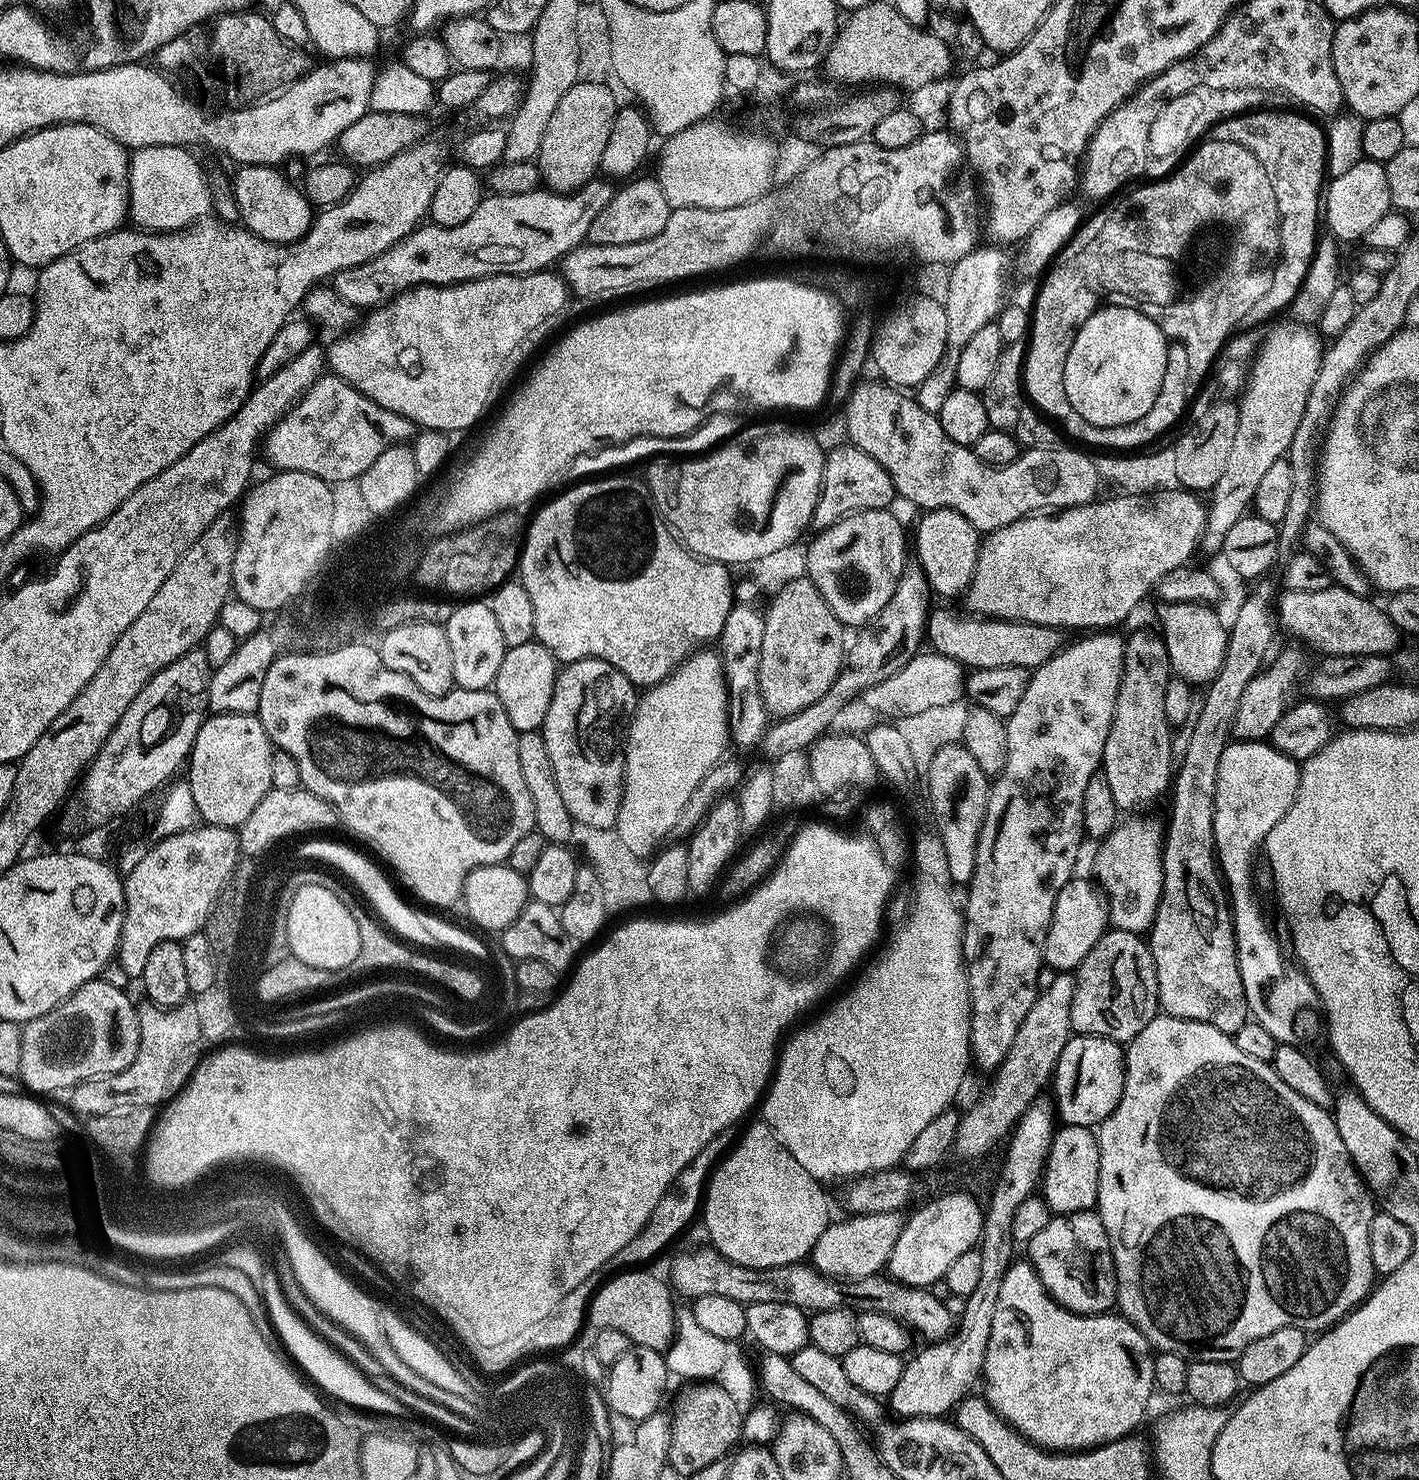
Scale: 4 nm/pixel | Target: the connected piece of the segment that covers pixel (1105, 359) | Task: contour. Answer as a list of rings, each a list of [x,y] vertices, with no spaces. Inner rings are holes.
[[[1101,306],[1076,330],[1070,354],[1066,358],[1064,385],[1070,406],[1074,406],[1086,422],[1103,428],[1121,428],[1150,414],[1154,398],[1158,398],[1158,390],[1162,390],[1162,374],[1166,374],[1166,354],[1170,343],[1159,323],[1150,317],[1148,312],[1139,312],[1137,308]]]

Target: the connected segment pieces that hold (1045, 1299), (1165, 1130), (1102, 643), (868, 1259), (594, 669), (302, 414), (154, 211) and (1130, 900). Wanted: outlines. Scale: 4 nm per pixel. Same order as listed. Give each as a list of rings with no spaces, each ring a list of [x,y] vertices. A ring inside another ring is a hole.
[[[1017,1259],[1006,1270],[1002,1278],[1002,1290],[998,1290],[998,1302],[994,1302],[994,1318],[990,1322],[990,1338],[984,1354],[984,1369],[982,1371],[982,1385],[984,1384],[983,1399],[989,1407],[997,1412],[1011,1428],[1016,1429],[1021,1436],[1025,1436],[1031,1444],[1036,1444],[1049,1452],[1082,1452],[1090,1448],[1099,1448],[1102,1444],[1108,1444],[1111,1440],[1120,1440],[1124,1436],[1133,1435],[1135,1429],[1144,1420],[1144,1411],[1148,1408],[1148,1399],[1154,1393],[1152,1382],[1151,1355],[1144,1356],[1140,1360],[1140,1372],[1128,1353],[1128,1348],[1116,1337],[1112,1328],[1125,1327],[1126,1321],[1120,1314],[1105,1314],[1103,1316],[1079,1316],[1068,1312],[1059,1304],[1055,1304],[1044,1287],[1036,1278],[1036,1274],[1027,1259]]]
[[[1158,1014],[1153,1020],[1146,1022],[1145,1028],[1127,1045],[1124,1057],[1124,1093],[1118,1106],[1114,1106],[1112,1113],[1098,1126],[1098,1139],[1100,1142],[1100,1165],[1098,1166],[1098,1198],[1094,1210],[1100,1215],[1106,1238],[1116,1240],[1116,1236],[1112,1236],[1112,1232],[1128,1232],[1128,1236],[1120,1236],[1120,1240],[1124,1240],[1124,1244],[1120,1244],[1120,1248],[1128,1248],[1128,1252],[1136,1252],[1136,1256],[1140,1256],[1140,1304],[1144,1304],[1144,1330],[1140,1336],[1143,1342],[1153,1344],[1157,1353],[1178,1354],[1189,1362],[1205,1360],[1206,1362],[1230,1364],[1239,1361],[1242,1350],[1246,1350],[1246,1346],[1250,1342],[1254,1342],[1254,1338],[1262,1338],[1265,1334],[1274,1334],[1274,1330],[1283,1328],[1327,1329],[1348,1315],[1372,1291],[1374,1273],[1370,1258],[1370,1222],[1376,1217],[1378,1208],[1367,1184],[1354,1166],[1350,1154],[1346,1154],[1346,1142],[1342,1142],[1342,1134],[1338,1134],[1335,1115],[1327,1108],[1314,1106],[1314,1102],[1306,1102],[1306,1098],[1302,1098],[1302,1094],[1294,1094],[1294,1090],[1290,1090],[1290,1086],[1286,1086],[1286,1082],[1282,1082],[1282,1078],[1278,1078],[1278,1074],[1273,1070],[1269,1061],[1250,1058],[1250,1054],[1242,1054],[1242,1050],[1238,1050],[1235,1039],[1229,1033],[1218,1030],[1206,1022],[1183,1020],[1163,1014]]]
[[[1096,630],[1091,634],[1084,634],[1081,640],[1069,643],[1060,649],[1060,653],[1050,662],[1038,666],[1028,677],[1026,694],[1022,694],[1022,702],[1007,717],[1008,733],[1006,742],[1006,762],[1002,770],[996,773],[988,789],[988,809],[984,815],[984,825],[978,838],[976,847],[976,865],[972,880],[966,886],[968,892],[968,905],[963,905],[964,917],[964,971],[968,973],[968,993],[972,1003],[972,1021],[970,1022],[970,1042],[972,1043],[971,1059],[987,1074],[995,1073],[1000,1063],[1006,1058],[1010,1046],[1014,1042],[1014,1036],[1018,1034],[1018,1028],[1022,1026],[1022,1020],[1026,1014],[1030,1014],[1030,1006],[1034,1006],[1038,989],[1036,980],[1040,977],[1041,968],[1045,967],[1044,947],[1046,946],[1046,934],[1050,930],[1050,922],[1054,914],[1054,902],[1066,886],[1068,880],[1073,879],[1076,868],[1076,859],[1080,856],[1080,843],[1085,843],[1084,819],[1082,818],[1082,798],[1086,794],[1086,782],[1090,782],[1092,776],[1101,771],[1106,750],[1106,738],[1110,734],[1110,726],[1114,718],[1114,706],[1118,698],[1118,690],[1124,673],[1124,645],[1125,637],[1115,636],[1112,630]]]
[[[896,1210],[867,1212],[864,1216],[849,1215],[849,1220],[829,1223],[828,1229],[818,1238],[812,1248],[810,1263],[817,1272],[840,1282],[861,1280],[864,1276],[875,1276],[885,1271],[888,1259],[892,1257],[894,1242],[902,1234],[905,1217]]]
[[[576,660],[573,664],[563,665],[556,673],[554,694],[550,698],[550,710],[546,710],[542,731],[546,751],[550,753],[550,766],[554,766],[554,782],[558,782],[558,791],[562,793],[562,802],[566,802],[566,810],[570,810],[573,821],[579,827],[581,824],[584,830],[615,829],[624,793],[622,725],[633,711],[637,699],[637,689],[628,681],[626,674],[605,660]]]
[[[325,374],[319,382],[312,385],[311,390],[300,400],[297,400],[285,416],[280,417],[268,429],[263,441],[262,452],[268,455],[268,460],[276,470],[291,470],[314,474],[329,482],[336,480],[359,481],[360,476],[374,466],[378,454],[395,444],[408,444],[417,435],[417,425],[411,424],[402,414],[394,414],[386,410],[356,389],[350,386],[340,376]]]
[[[167,144],[137,148],[131,153],[128,162],[128,214],[137,229],[176,232],[179,228],[189,228],[196,221],[205,219],[213,211],[213,193],[210,188],[208,192],[208,184],[204,181],[204,172],[199,162],[188,152],[191,151],[187,147]]]
[[[1136,814],[1131,818],[1124,818],[1116,827],[1099,841],[1096,852],[1096,876],[1099,887],[1106,897],[1106,915],[1112,928],[1121,928],[1127,932],[1147,933],[1151,929],[1158,902],[1162,894],[1162,882],[1164,881],[1164,838],[1165,829],[1158,821],[1152,821],[1146,814]]]

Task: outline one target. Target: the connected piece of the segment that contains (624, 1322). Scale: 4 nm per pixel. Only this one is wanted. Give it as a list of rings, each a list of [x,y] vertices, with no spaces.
[[[620,1270],[609,1280],[605,1279],[592,1296],[588,1306],[587,1323],[593,1329],[619,1330],[626,1334],[637,1348],[649,1348],[664,1354],[676,1336],[677,1301],[672,1301],[674,1292],[648,1270]]]

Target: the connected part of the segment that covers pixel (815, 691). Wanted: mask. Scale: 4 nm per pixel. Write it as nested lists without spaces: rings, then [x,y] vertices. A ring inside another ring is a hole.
[[[806,576],[786,584],[771,600],[764,614],[759,686],[768,714],[785,720],[820,701],[837,680],[846,660],[846,628]]]

